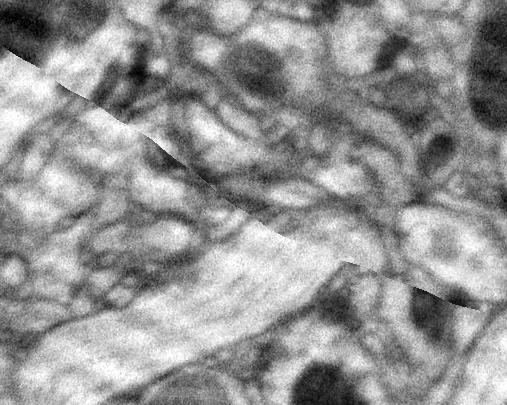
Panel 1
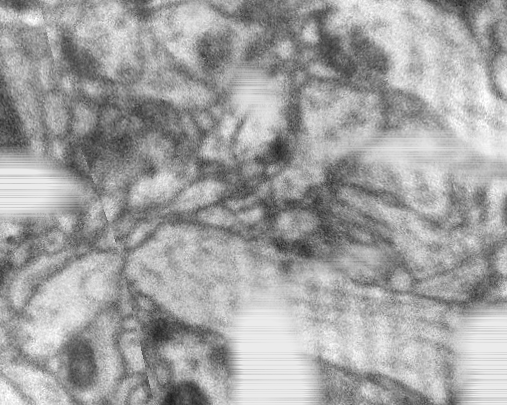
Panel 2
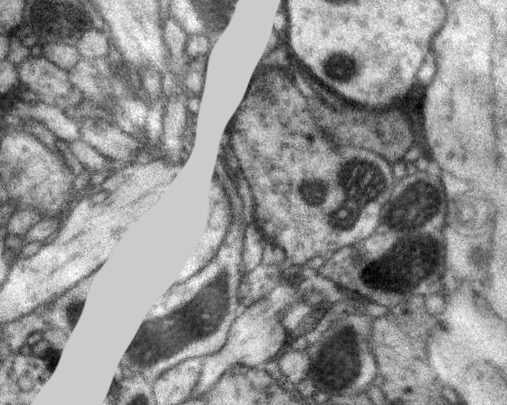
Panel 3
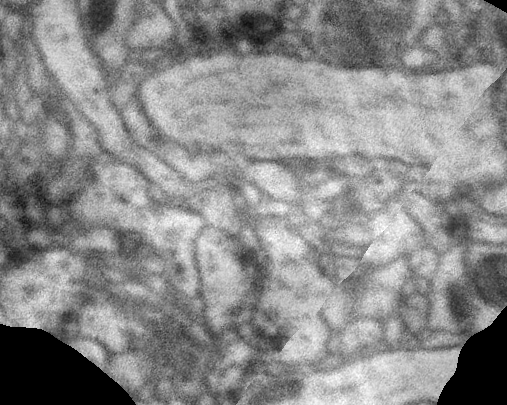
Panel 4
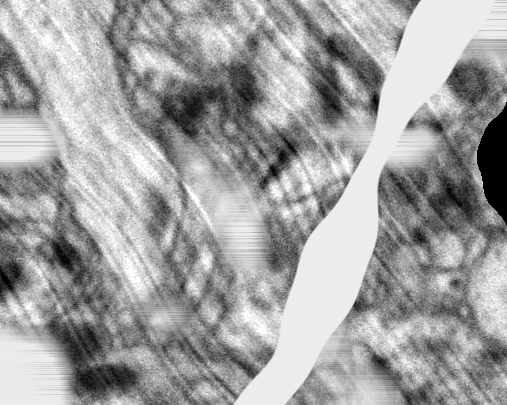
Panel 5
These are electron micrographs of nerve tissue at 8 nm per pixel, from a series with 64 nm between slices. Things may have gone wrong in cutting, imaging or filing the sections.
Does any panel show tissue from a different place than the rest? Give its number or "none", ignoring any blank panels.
3

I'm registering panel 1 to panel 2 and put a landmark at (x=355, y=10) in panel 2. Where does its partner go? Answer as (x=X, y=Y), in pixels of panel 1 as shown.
(x=106, y=51)

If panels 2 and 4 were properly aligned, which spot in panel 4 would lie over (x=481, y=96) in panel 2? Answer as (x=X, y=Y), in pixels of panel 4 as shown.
(x=390, y=391)

